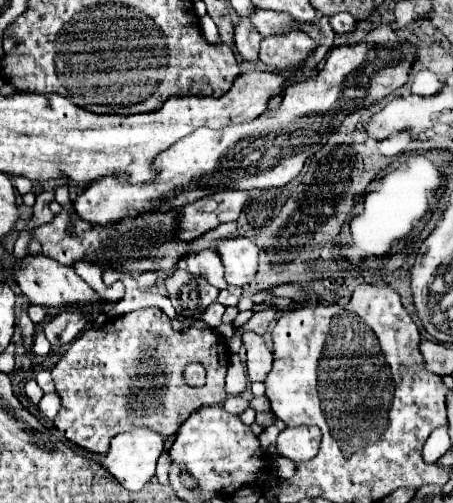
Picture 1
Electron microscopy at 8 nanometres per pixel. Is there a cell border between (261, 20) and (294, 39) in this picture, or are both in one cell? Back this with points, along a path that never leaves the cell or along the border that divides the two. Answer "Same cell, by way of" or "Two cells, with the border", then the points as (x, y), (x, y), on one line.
Two cells, with the border (263, 37), (281, 33), (281, 30), (286, 30), (287, 28), (294, 28), (305, 31), (311, 38), (314, 39)

